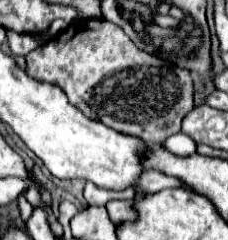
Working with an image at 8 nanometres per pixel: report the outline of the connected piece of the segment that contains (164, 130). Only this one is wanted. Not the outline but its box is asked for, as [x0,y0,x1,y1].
[25,20,193,146]

